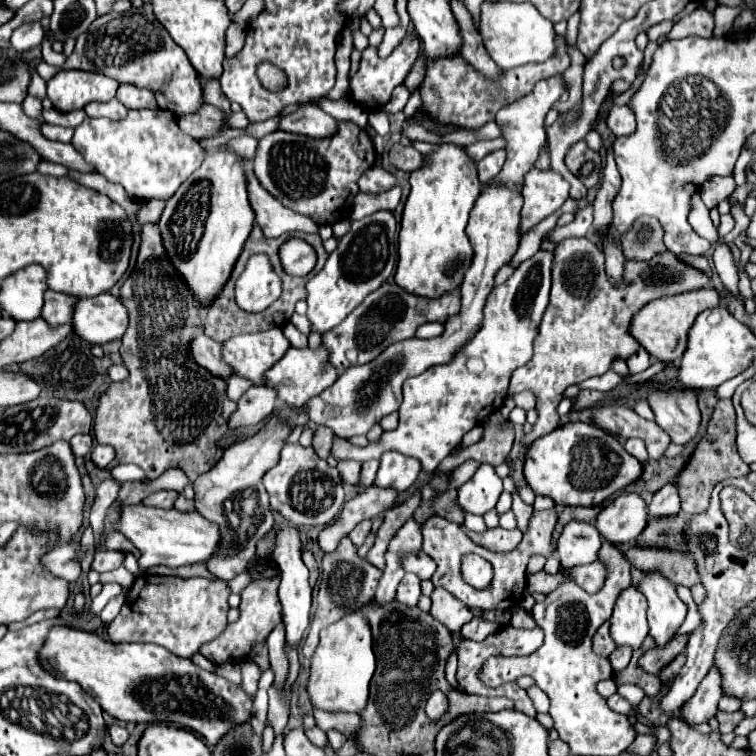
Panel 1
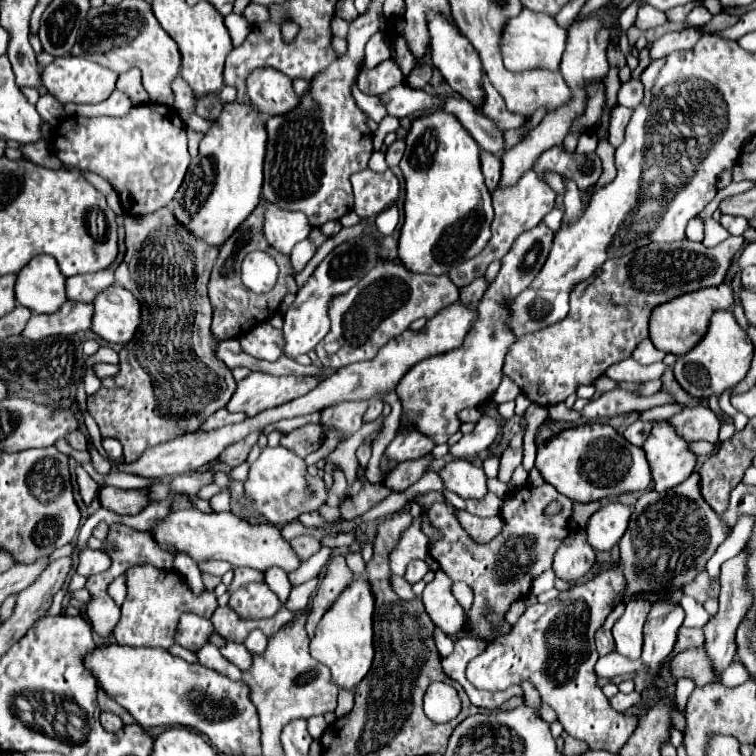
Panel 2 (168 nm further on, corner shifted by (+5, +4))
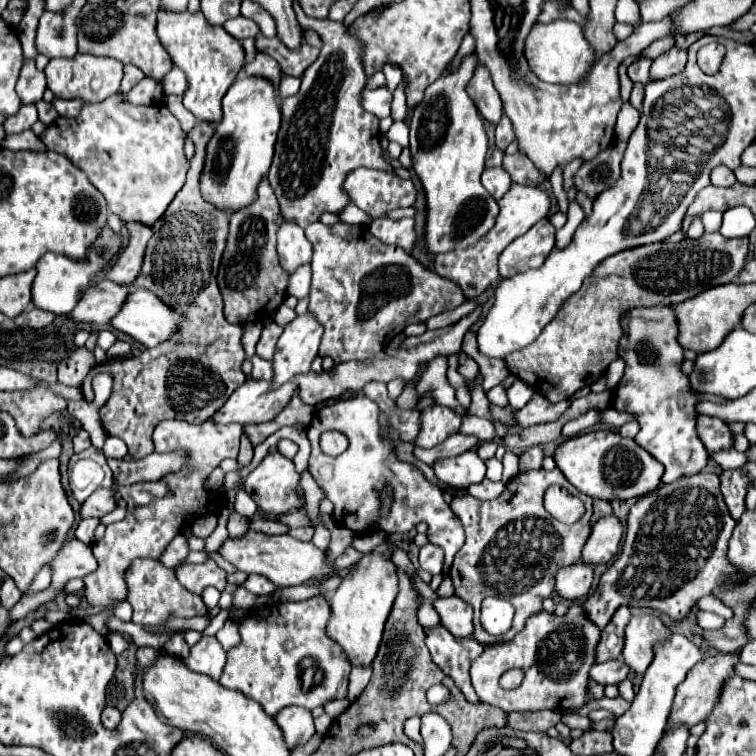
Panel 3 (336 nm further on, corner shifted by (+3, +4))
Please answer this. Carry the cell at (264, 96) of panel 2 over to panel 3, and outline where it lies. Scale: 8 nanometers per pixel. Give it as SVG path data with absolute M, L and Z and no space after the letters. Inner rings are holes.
M257 51L255 59L245 65L245 71L247 71L247 75L261 75L261 77L267 77L269 81L273 81L273 85L279 85L281 69L279 69L277 61L273 57L269 57L267 53Z

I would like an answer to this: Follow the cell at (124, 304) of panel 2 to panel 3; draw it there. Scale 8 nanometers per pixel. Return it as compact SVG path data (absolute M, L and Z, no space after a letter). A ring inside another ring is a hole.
M133 289L123 305L123 309L115 315L115 319L111 321L111 325L117 331L123 331L127 335L131 335L135 341L143 343L145 347L157 347L159 343L167 341L173 333L177 333L177 329L181 327L185 315L175 311L171 305L163 303L155 293L147 291L147 289Z

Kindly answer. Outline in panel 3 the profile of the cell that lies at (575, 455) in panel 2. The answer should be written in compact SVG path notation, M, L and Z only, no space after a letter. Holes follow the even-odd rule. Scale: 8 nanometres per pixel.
M593 431L565 441L555 453L557 467L585 495L593 499L633 499L651 493L659 487L663 465L633 439L623 439L613 431Z

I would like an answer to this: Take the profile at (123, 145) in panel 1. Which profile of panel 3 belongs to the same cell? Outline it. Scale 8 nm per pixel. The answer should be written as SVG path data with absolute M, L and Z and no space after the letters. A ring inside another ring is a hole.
M115 93L101 103L83 105L75 119L55 119L41 135L41 141L47 149L63 153L79 165L107 199L111 213L119 215L123 223L151 227L183 187L189 169L183 153L185 133L165 105L137 107L123 101L121 95Z

